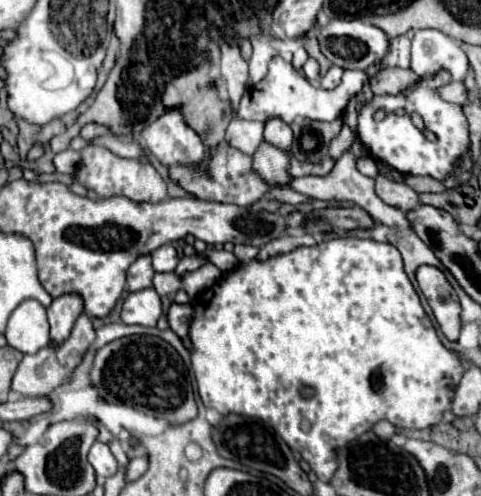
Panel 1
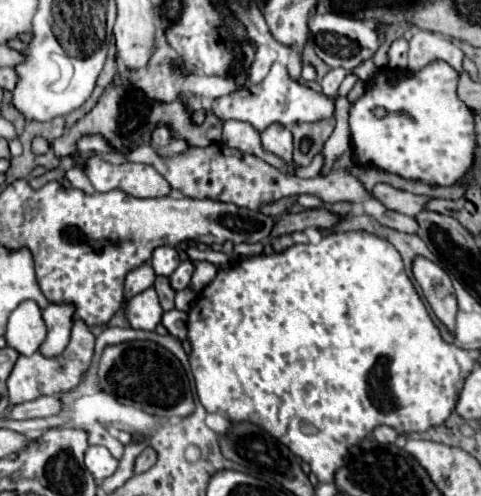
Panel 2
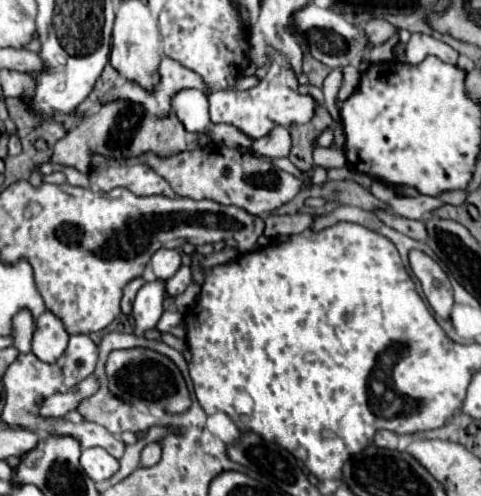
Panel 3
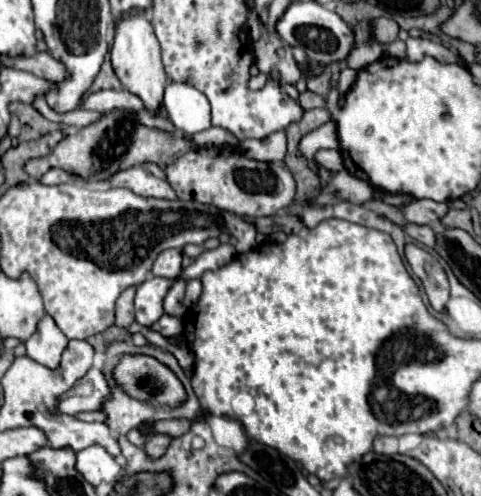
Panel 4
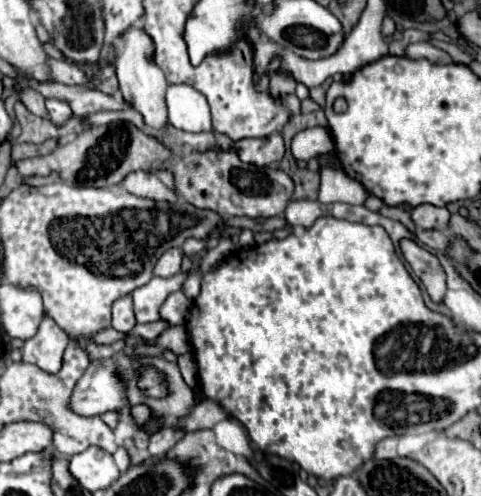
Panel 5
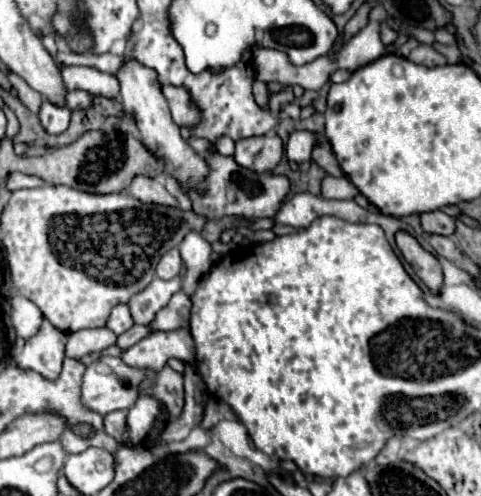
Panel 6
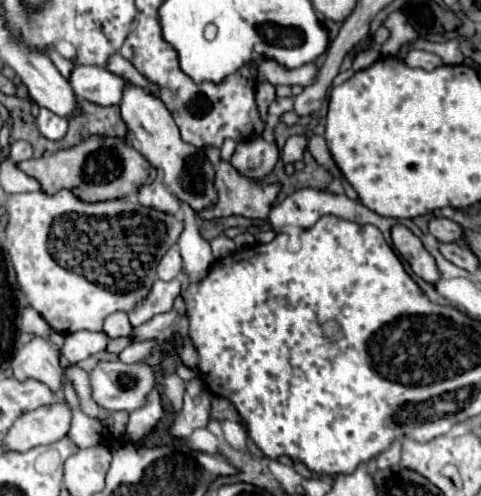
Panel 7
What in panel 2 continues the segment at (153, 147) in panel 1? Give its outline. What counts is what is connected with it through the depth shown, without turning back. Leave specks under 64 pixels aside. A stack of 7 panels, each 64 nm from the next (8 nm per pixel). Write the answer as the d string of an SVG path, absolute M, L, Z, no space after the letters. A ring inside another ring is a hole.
M160 126L152 132L152 142L150 142L158 154L166 156L166 154L178 154L178 152L184 152L188 148L188 144L184 140L176 140L172 138L172 132L168 126Z

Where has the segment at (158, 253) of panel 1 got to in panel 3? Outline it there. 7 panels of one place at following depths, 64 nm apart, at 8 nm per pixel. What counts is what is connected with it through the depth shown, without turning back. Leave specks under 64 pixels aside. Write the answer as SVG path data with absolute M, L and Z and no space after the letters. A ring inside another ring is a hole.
M160 250L160 252L156 252L156 254L152 256L150 266L152 266L152 272L156 274L156 278L168 280L168 278L172 278L172 276L178 272L178 268L182 266L182 264L180 264L180 252L178 252L178 250Z

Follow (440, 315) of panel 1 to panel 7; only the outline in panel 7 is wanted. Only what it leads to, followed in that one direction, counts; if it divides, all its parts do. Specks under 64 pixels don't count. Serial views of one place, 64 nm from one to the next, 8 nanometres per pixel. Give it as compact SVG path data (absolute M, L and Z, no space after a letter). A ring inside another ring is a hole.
M394 224L392 226L392 242L394 242L396 250L404 256L404 260L412 266L416 276L420 276L422 280L426 280L430 284L434 284L440 278L434 258L424 248L422 240L410 228L406 228L402 224Z

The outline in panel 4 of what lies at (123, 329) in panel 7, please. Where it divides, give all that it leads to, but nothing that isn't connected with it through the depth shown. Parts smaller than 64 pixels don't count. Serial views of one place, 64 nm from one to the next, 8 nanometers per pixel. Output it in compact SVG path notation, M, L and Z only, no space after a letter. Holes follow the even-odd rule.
M128 288L116 300L116 322L114 324L118 328L130 328L134 322L134 292L136 288Z

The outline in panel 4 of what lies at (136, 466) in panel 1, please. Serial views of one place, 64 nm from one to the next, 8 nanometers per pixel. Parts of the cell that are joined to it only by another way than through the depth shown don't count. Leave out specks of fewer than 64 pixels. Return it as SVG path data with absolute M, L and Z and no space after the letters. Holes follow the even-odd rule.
M154 434L154 436L148 438L148 442L144 446L144 452L150 458L160 458L166 452L166 448L170 446L170 442L172 442L170 436L166 436L166 434Z

